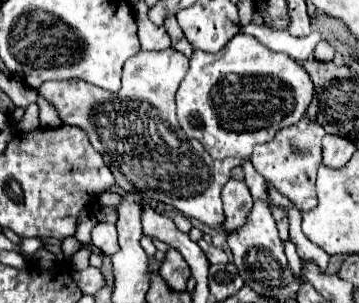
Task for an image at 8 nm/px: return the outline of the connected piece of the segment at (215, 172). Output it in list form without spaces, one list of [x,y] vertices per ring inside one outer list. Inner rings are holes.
[[[167,48],[167,50],[161,50],[161,52],[139,52],[137,56],[133,56],[131,60],[127,60],[127,62],[125,62],[125,68],[123,68],[123,86],[121,86],[121,90],[119,90],[119,92],[107,92],[107,90],[103,90],[103,88],[99,88],[99,86],[91,86],[91,84],[87,84],[87,82],[83,82],[83,80],[43,82],[43,84],[37,88],[37,92],[39,92],[39,96],[43,96],[49,104],[53,104],[53,106],[55,106],[55,110],[57,110],[59,118],[63,120],[63,124],[75,124],[75,126],[79,126],[79,128],[83,128],[83,130],[87,132],[87,136],[89,136],[89,140],[91,140],[93,148],[103,156],[105,164],[107,164],[107,166],[109,166],[109,170],[113,172],[113,176],[115,176],[115,180],[117,180],[117,186],[119,186],[121,190],[125,190],[125,192],[129,192],[129,194],[137,194],[137,196],[147,198],[147,200],[149,200],[149,198],[151,198],[151,200],[161,200],[163,204],[169,204],[169,206],[177,208],[179,212],[187,214],[189,218],[197,218],[197,220],[201,220],[203,224],[211,226],[213,230],[223,232],[223,228],[221,228],[221,222],[223,222],[221,188],[223,188],[223,186],[227,184],[227,180],[231,178],[231,176],[229,176],[231,168],[241,166],[241,164],[243,164],[243,158],[213,160],[213,158],[207,154],[207,150],[203,148],[203,144],[199,144],[199,140],[195,140],[195,138],[187,138],[187,136],[171,136],[171,138],[169,138],[169,134],[167,134],[167,138],[165,138],[165,134],[161,132],[161,130],[163,130],[163,126],[169,126],[169,130],[175,130],[175,128],[171,128],[171,124],[161,124],[161,120],[177,120],[177,114],[175,114],[175,92],[177,92],[179,82],[183,80],[185,72],[187,72],[187,68],[189,68],[189,60],[187,60],[183,54],[175,52],[173,48]]]

